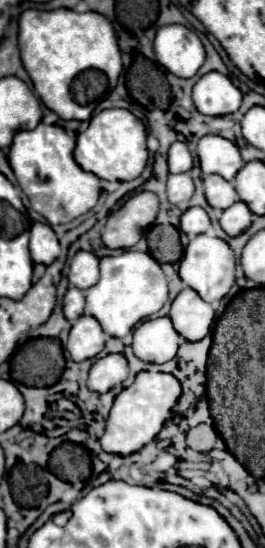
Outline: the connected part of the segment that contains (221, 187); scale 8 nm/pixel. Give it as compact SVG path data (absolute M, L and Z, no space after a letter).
M221 175L205 177L205 197L207 197L209 205L217 207L217 209L227 209L239 199L235 187L229 181L225 181Z

